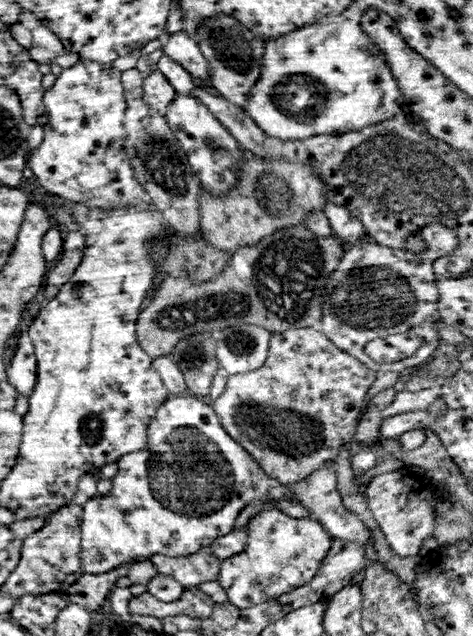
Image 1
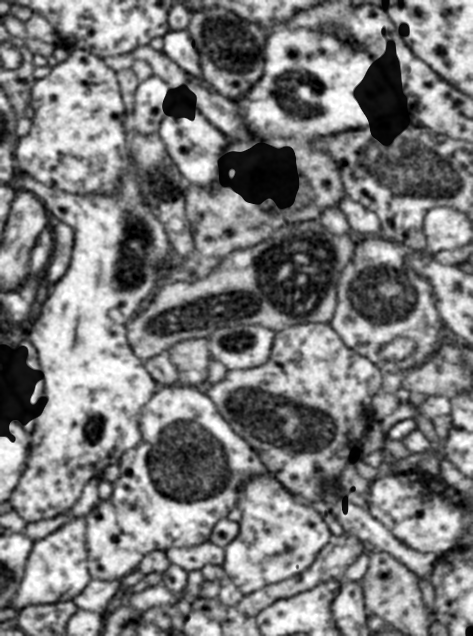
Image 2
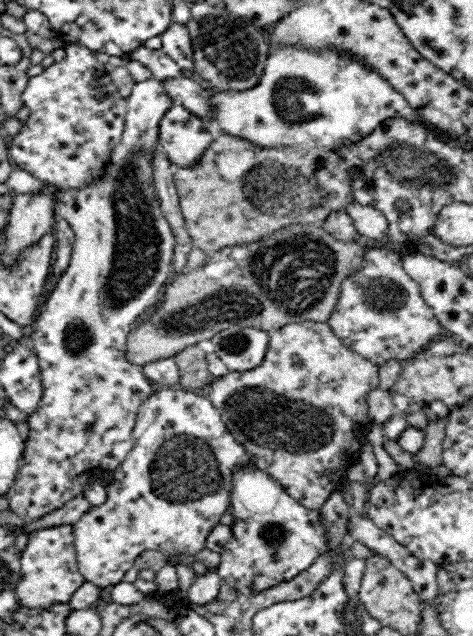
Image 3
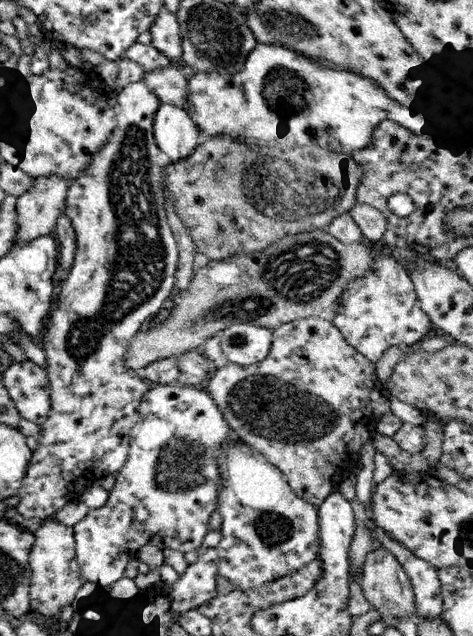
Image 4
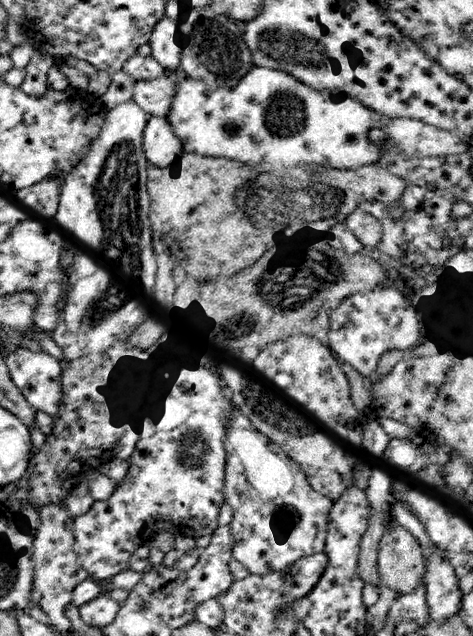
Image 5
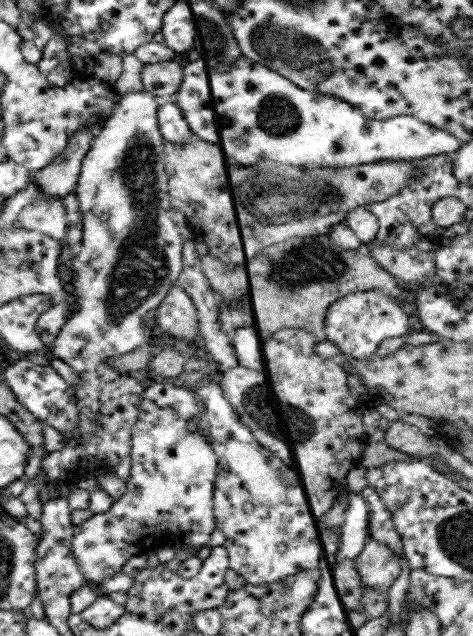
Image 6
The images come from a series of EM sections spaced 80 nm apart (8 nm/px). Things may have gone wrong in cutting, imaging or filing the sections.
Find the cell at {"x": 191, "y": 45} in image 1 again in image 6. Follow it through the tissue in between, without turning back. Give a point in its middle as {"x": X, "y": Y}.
{"x": 177, "y": 34}

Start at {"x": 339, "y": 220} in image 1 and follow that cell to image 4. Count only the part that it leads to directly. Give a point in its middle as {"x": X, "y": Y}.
{"x": 370, "y": 223}

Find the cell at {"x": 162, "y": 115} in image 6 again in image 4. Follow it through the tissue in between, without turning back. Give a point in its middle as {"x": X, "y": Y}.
{"x": 175, "y": 134}

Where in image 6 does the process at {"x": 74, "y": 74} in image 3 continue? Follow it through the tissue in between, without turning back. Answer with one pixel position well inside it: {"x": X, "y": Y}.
{"x": 38, "y": 120}

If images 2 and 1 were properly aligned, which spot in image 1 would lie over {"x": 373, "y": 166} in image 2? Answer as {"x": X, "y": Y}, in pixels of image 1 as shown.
{"x": 370, "y": 175}

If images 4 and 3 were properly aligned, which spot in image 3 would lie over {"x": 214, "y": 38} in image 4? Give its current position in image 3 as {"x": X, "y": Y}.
{"x": 223, "y": 47}

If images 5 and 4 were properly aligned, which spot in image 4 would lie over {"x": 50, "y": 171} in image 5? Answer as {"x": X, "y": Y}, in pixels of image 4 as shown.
{"x": 59, "y": 157}

